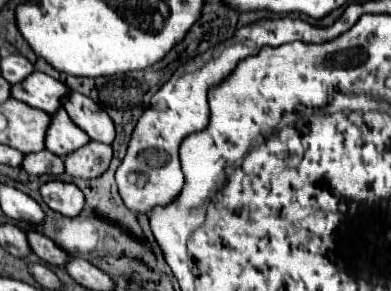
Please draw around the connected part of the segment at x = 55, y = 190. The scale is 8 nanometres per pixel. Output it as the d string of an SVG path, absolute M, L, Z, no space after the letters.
M50 181L40 189L44 203L52 209L62 213L64 217L76 217L84 209L84 195L72 183Z

